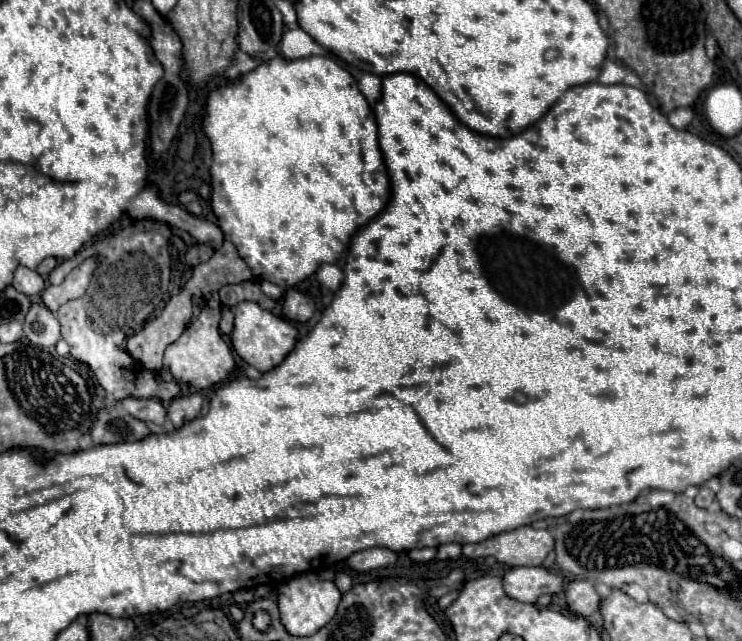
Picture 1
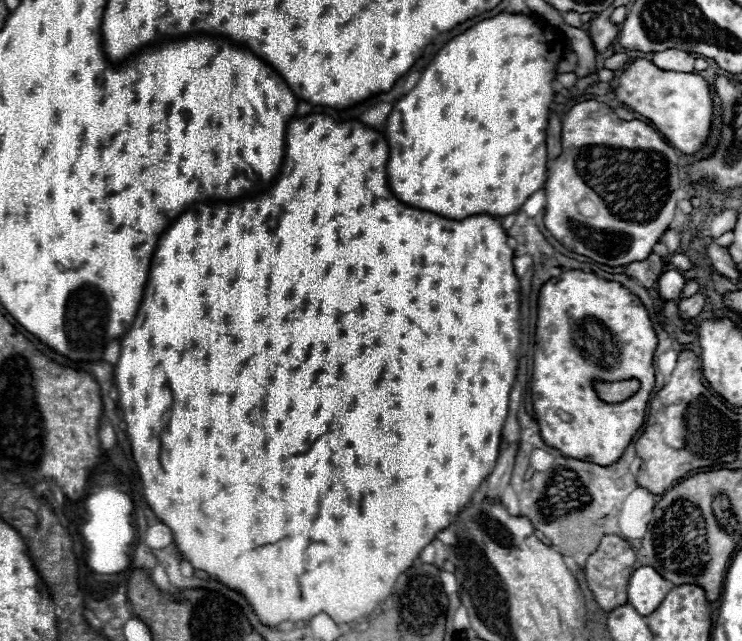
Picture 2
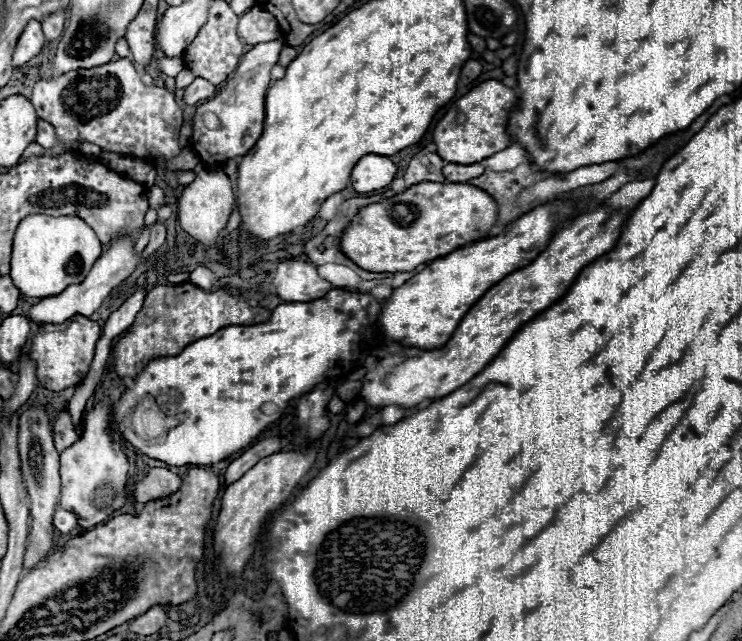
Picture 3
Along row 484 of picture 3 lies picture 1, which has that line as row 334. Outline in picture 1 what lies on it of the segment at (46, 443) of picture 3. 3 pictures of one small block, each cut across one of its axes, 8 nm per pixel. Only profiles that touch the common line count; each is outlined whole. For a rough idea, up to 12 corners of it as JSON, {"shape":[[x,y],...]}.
{"shape":[[32,304],[24,334],[32,344],[54,348],[60,324],[44,304]]}

